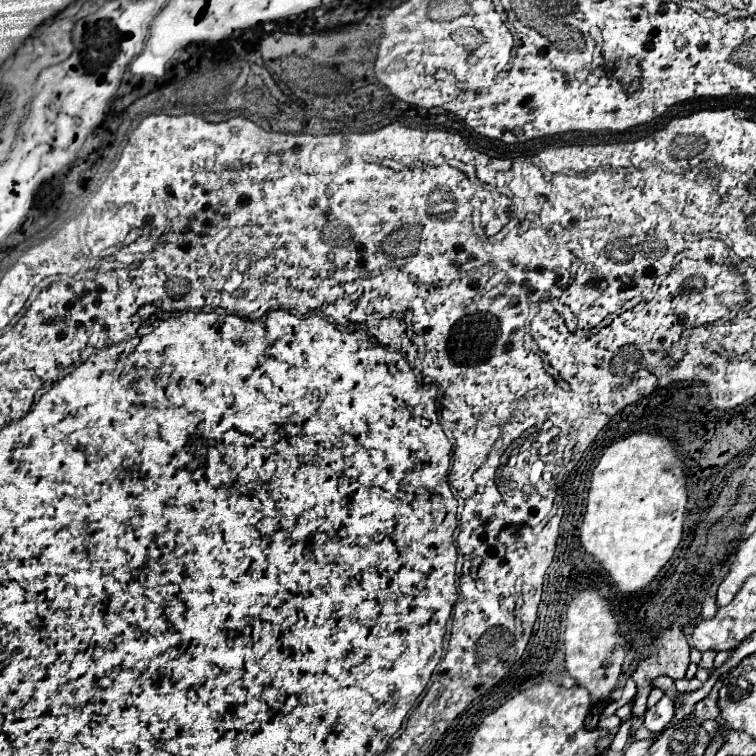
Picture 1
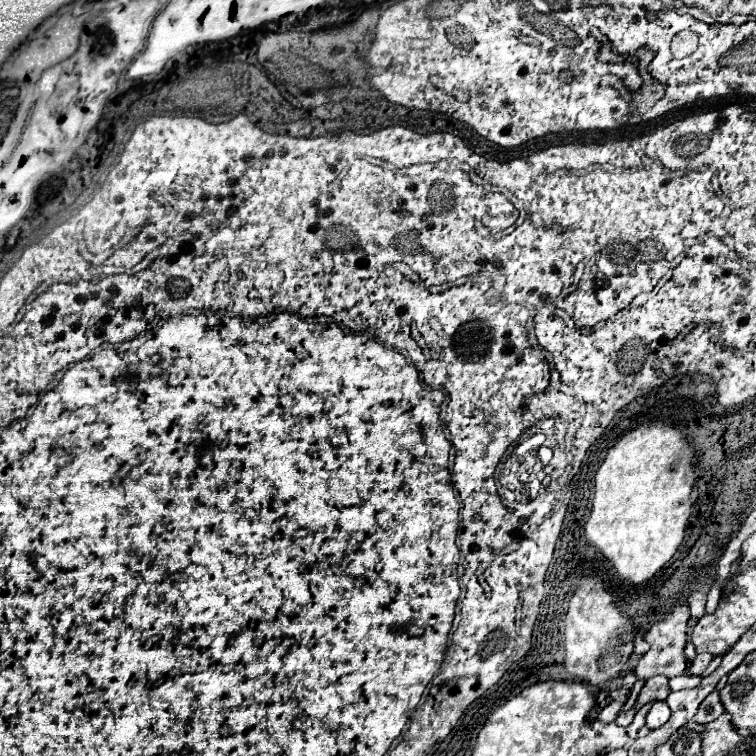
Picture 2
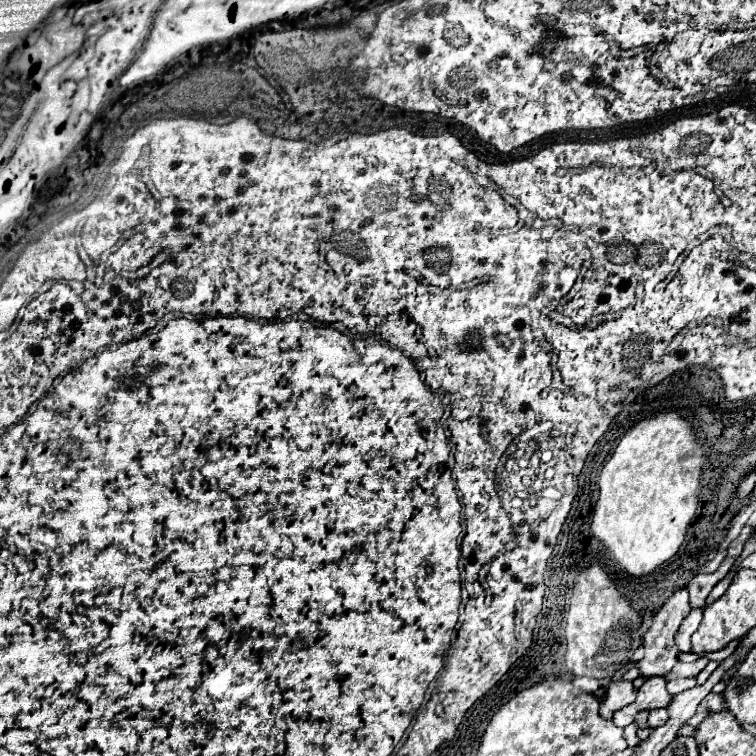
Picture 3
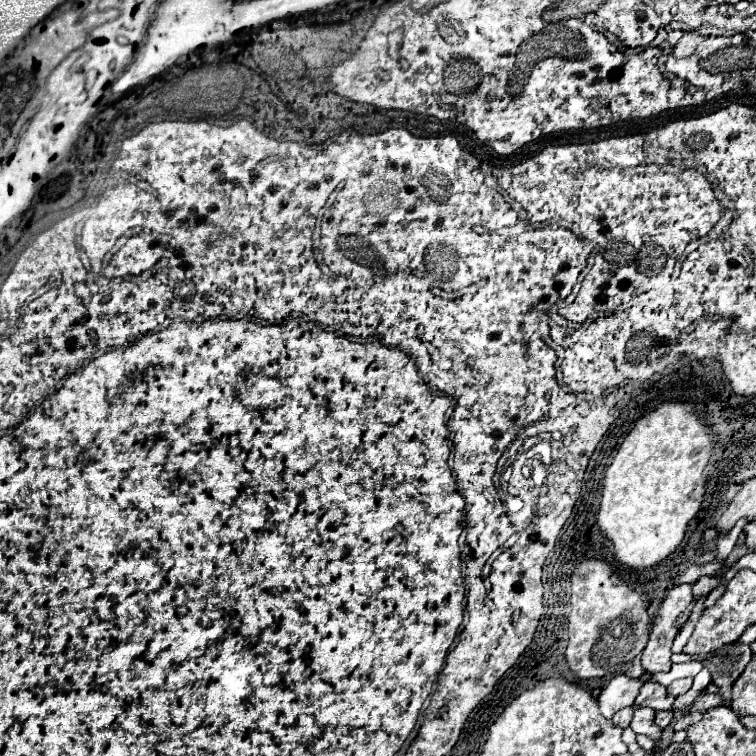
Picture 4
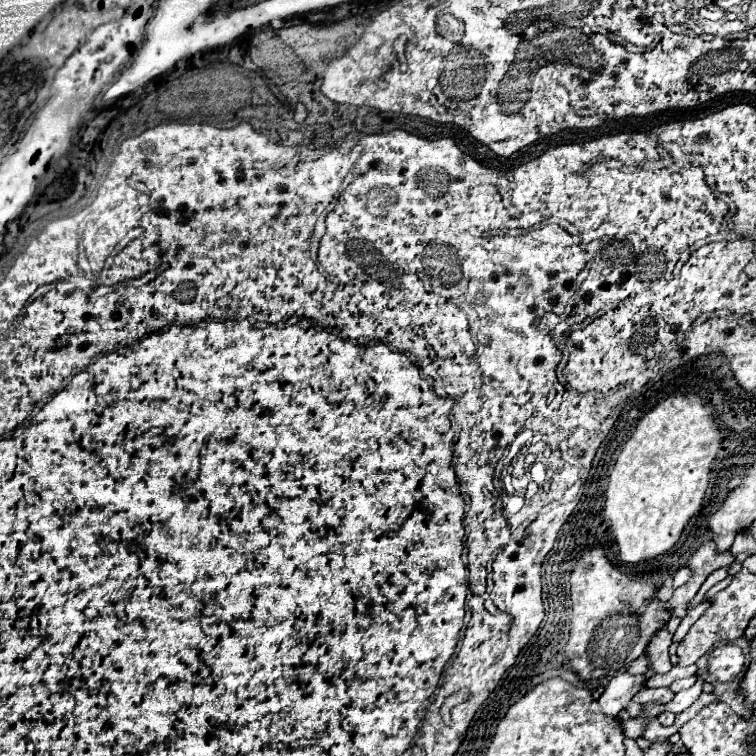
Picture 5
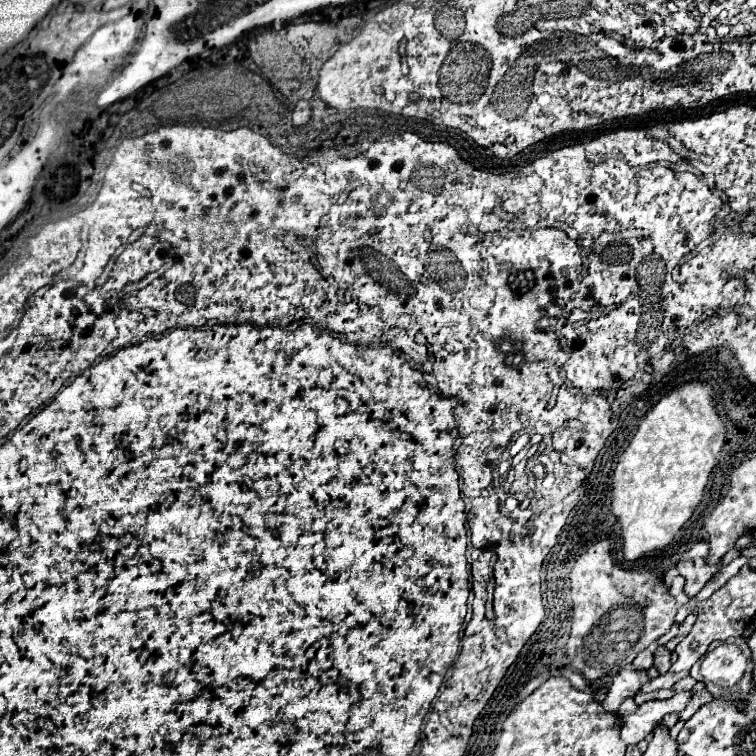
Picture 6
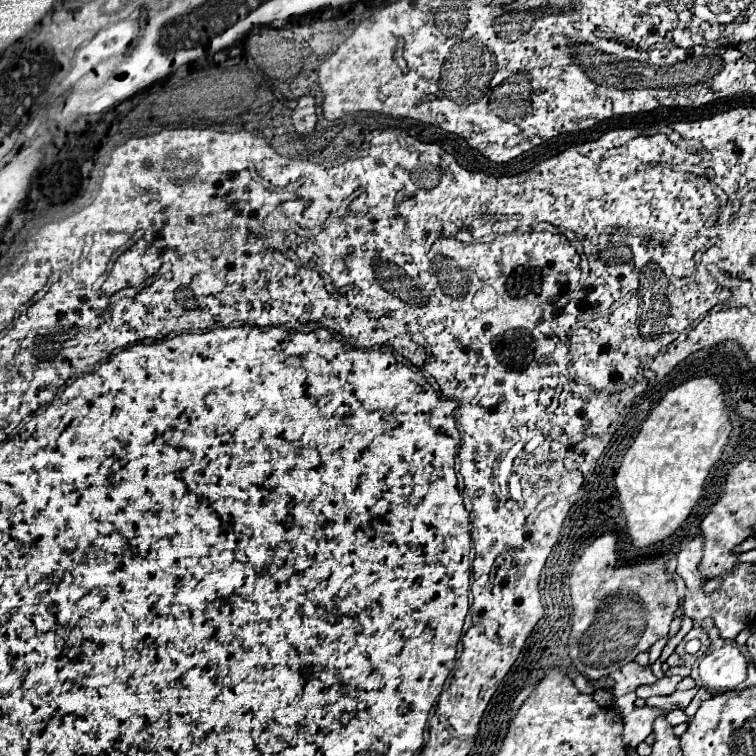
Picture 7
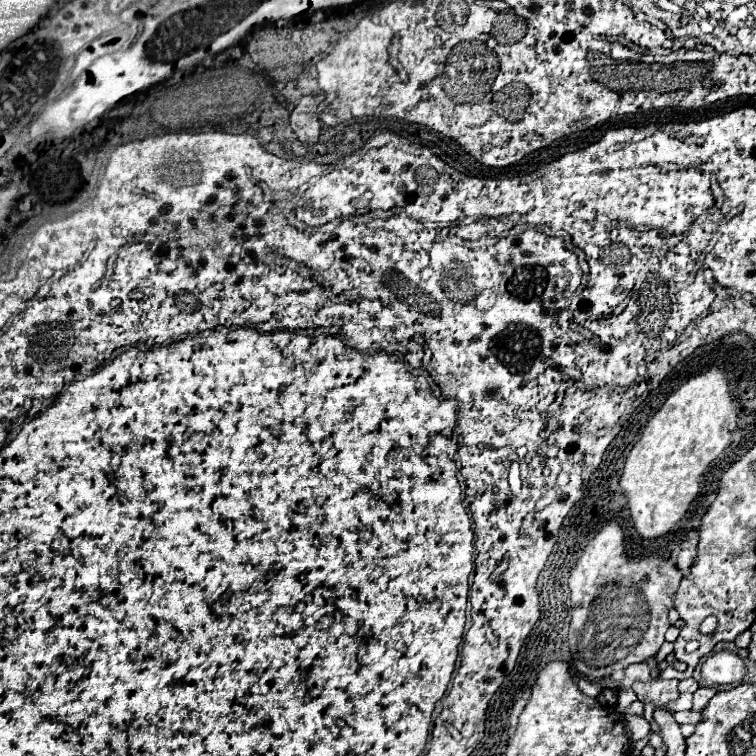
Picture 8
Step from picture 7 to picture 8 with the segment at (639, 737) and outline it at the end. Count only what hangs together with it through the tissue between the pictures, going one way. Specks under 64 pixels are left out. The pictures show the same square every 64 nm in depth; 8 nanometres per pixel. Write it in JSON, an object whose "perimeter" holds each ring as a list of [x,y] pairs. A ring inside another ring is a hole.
{"perimeter":[[[628,716],[628,718],[626,718],[626,732],[628,732],[628,738],[630,738],[632,742],[636,742],[636,740],[648,736],[650,724],[646,722],[644,716]]]}

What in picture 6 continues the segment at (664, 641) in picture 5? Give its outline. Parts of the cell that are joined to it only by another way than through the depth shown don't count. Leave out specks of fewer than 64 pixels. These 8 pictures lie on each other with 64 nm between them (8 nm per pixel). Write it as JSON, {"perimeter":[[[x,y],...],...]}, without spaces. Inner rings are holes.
{"perimeter":[[[666,646],[656,648],[656,652],[654,652],[654,666],[658,668],[660,674],[666,674],[668,668],[672,666],[672,664],[670,664],[670,652],[666,650]]]}

